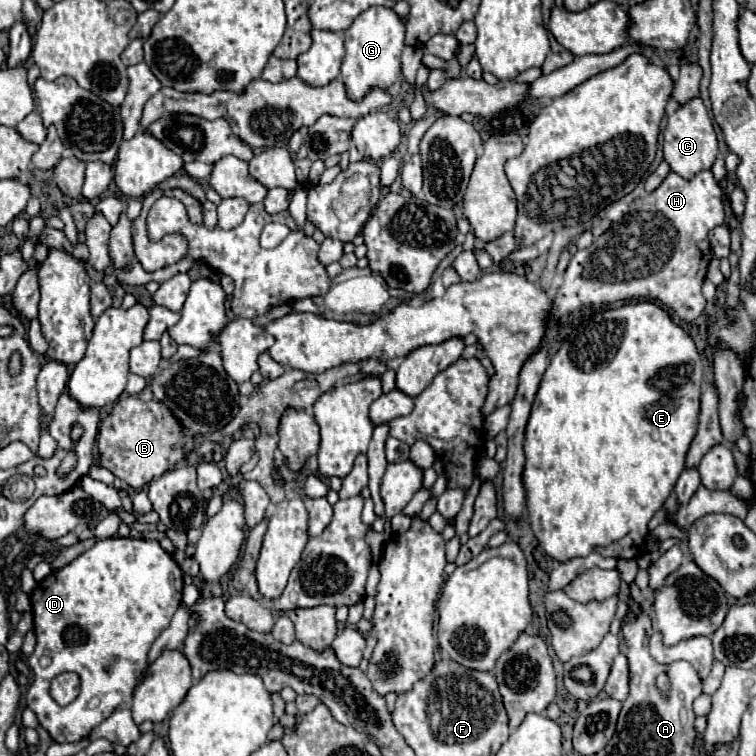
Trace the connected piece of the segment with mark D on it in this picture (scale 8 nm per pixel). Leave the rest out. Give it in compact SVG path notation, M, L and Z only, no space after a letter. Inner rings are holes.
M110 537L104 541L98 541L92 549L88 549L86 553L82 553L80 557L76 557L72 563L68 563L66 567L52 571L42 583L38 583L38 587L34 589L34 593L30 595L32 601L32 615L34 615L34 631L36 631L36 649L34 653L28 657L28 665L34 673L34 681L26 693L26 701L28 707L36 713L40 725L50 733L52 741L56 743L74 743L80 741L84 737L88 737L92 733L94 727L98 727L120 703L126 703L132 699L132 691L134 691L134 683L138 681L138 675L142 675L142 671L146 669L146 659L148 659L148 651L154 643L154 639L170 625L172 615L176 613L176 609L182 603L182 587L184 587L184 579L182 579L182 569L178 567L178 563L174 559L170 559L170 553L166 553L158 541L146 541L146 539L134 539L134 537ZM60 673L76 673L80 677L80 697L76 697L72 703L68 703L66 707L58 705L52 697L50 697L50 681L60 675Z

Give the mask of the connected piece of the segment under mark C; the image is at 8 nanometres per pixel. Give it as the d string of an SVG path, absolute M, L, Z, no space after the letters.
M698 97L686 103L686 107L678 107L676 113L668 117L668 125L664 129L664 159L670 163L670 169L684 179L692 179L700 171L710 171L716 157L718 141L702 99Z

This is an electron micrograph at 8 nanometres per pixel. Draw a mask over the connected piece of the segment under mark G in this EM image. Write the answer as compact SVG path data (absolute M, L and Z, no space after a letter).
M370 7L344 31L346 57L342 61L342 83L352 101L360 101L370 89L388 89L400 77L400 53L404 49L404 23L388 7Z

